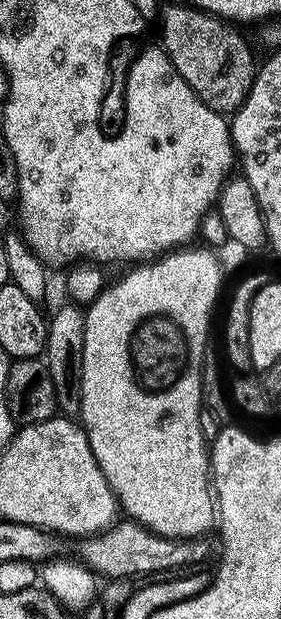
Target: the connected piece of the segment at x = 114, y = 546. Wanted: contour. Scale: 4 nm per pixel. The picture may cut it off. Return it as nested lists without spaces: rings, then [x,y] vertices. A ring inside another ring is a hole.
[[[120,520],[101,530],[95,536],[84,536],[79,539],[79,561],[97,575],[105,574],[108,578],[132,578],[135,574],[156,576],[159,570],[180,570],[183,566],[196,566],[204,562],[212,546],[207,537],[198,538],[164,538],[140,522]]]

